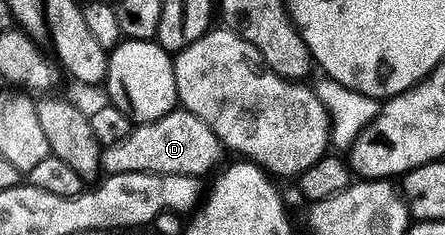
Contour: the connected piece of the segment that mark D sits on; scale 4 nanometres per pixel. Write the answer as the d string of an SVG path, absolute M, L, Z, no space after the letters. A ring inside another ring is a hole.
M175 110L166 119L148 126L135 127L132 136L102 154L102 169L107 175L150 173L203 179L221 167L226 149L214 132L199 117ZM220 164L220 165L219 165Z

